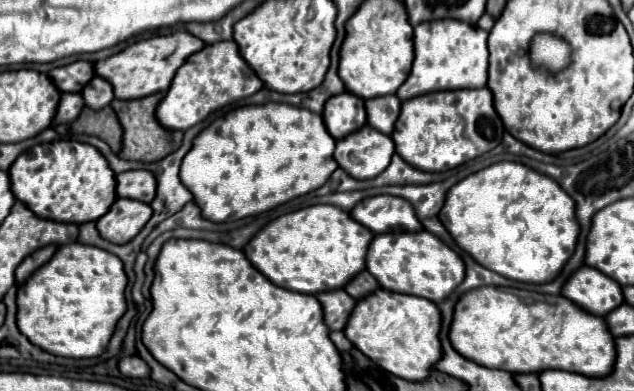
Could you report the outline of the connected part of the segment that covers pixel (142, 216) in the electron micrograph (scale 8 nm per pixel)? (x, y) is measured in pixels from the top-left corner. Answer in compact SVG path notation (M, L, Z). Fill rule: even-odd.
M118 197L106 215L96 221L100 235L112 243L128 243L150 219L152 209L146 203L134 203L134 199Z

